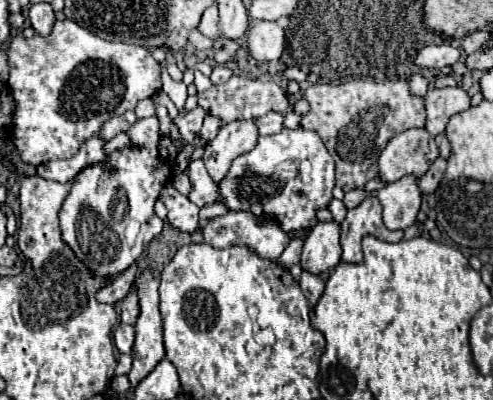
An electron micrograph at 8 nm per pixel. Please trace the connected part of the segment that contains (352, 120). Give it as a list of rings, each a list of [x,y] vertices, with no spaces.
[[[371,78],[351,80],[339,86],[315,84],[305,90],[311,112],[303,116],[301,126],[315,130],[335,160],[337,186],[343,192],[363,188],[365,182],[379,176],[379,154],[391,136],[409,126],[425,126],[425,100],[415,96],[407,80],[375,82]]]

